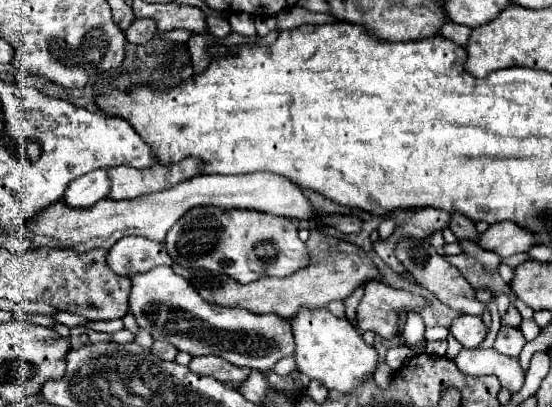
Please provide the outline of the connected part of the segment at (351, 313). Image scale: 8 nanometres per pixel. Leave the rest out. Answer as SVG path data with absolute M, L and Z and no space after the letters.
M359 286L343 304L345 304L345 318L357 326L357 306L359 306L359 300L363 298L363 286Z

